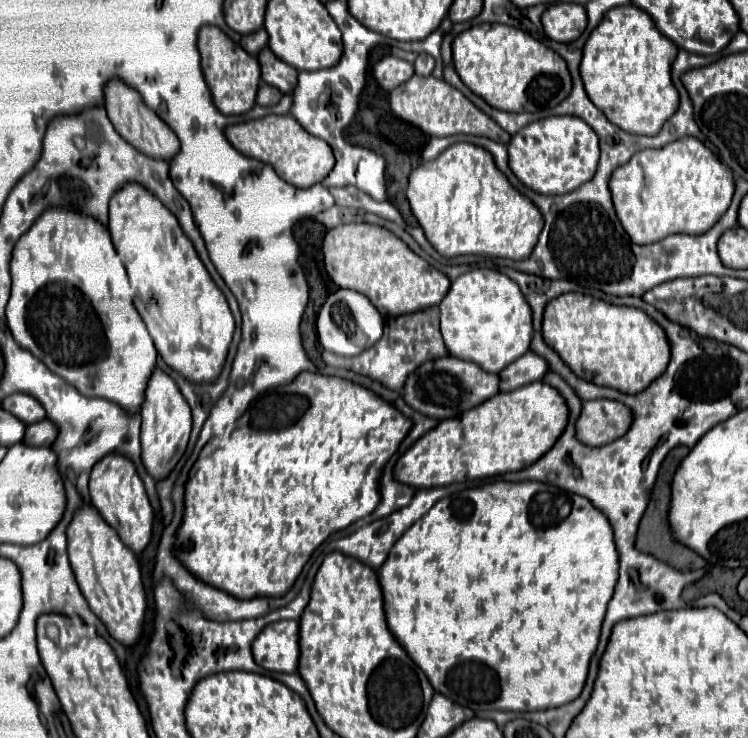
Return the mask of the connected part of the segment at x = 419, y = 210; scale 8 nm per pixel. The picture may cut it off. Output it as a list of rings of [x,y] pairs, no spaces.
[[[468,142],[452,144],[438,158],[412,170],[406,198],[426,240],[444,258],[484,254],[524,260],[530,256],[542,230],[542,214],[538,208],[512,188],[496,168],[490,152]]]

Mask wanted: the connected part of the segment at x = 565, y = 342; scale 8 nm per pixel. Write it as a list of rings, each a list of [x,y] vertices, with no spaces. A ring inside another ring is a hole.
[[[566,292],[550,300],[544,308],[542,336],[578,378],[626,394],[642,392],[670,362],[670,344],[664,330],[642,310],[614,306],[586,294]]]

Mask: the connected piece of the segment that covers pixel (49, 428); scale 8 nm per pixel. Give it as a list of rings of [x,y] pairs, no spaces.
[[[40,420],[36,424],[26,426],[26,434],[22,442],[30,446],[50,446],[56,440],[56,434],[58,430],[50,420]]]

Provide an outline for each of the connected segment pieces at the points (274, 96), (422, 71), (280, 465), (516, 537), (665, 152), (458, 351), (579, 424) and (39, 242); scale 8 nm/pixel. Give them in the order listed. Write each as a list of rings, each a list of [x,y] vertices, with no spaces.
[[[262,82],[260,88],[258,88],[258,94],[256,94],[256,104],[260,104],[260,106],[272,106],[280,98],[282,98],[282,92],[278,92],[278,88]]]
[[[418,54],[416,62],[414,62],[414,72],[418,76],[428,76],[428,74],[432,74],[432,68],[434,68],[434,58],[428,54]]]
[[[300,372],[290,384],[272,388],[264,392],[260,398],[256,398],[250,408],[234,422],[234,426],[228,430],[228,434],[220,440],[220,446],[210,452],[204,458],[198,458],[188,472],[188,482],[184,488],[184,518],[180,528],[176,530],[174,536],[174,556],[184,564],[184,568],[202,580],[204,584],[224,590],[240,600],[250,600],[254,596],[268,596],[276,598],[288,592],[288,588],[294,584],[298,578],[302,566],[308,562],[310,554],[332,534],[338,532],[358,518],[368,516],[380,496],[378,496],[378,476],[384,468],[384,464],[390,460],[390,456],[398,450],[398,444],[404,440],[404,436],[410,432],[412,422],[404,418],[392,404],[384,402],[380,396],[372,394],[360,384],[336,378],[336,376],[324,376],[324,374],[314,374],[314,372]]]
[[[504,482],[492,484],[490,488],[472,488],[458,496],[442,498],[418,524],[412,524],[394,544],[386,564],[378,568],[378,582],[384,596],[386,622],[396,638],[396,642],[410,654],[414,664],[422,668],[436,692],[450,696],[454,702],[468,706],[472,710],[514,710],[514,712],[532,712],[558,708],[566,702],[572,702],[580,696],[592,654],[596,652],[600,626],[606,614],[606,606],[614,594],[618,580],[618,552],[614,546],[614,536],[606,516],[596,510],[590,500],[560,492],[558,488],[542,482]]]
[[[680,138],[664,148],[636,152],[610,176],[616,216],[634,244],[652,244],[670,234],[704,234],[730,206],[732,172],[696,138]]]
[[[478,268],[470,270],[462,276],[458,276],[452,284],[444,300],[440,302],[440,332],[446,344],[446,350],[450,356],[470,360],[478,364],[482,370],[498,374],[504,370],[510,362],[520,358],[530,350],[532,340],[532,312],[528,302],[524,300],[520,288],[516,282],[512,282],[508,276],[490,270],[490,268]]]
[[[614,400],[582,402],[580,418],[576,420],[576,438],[586,446],[604,446],[626,434],[630,428],[630,410]]]
[[[46,208],[36,224],[16,242],[10,274],[12,296],[6,306],[6,320],[14,340],[84,396],[112,400],[130,412],[140,410],[146,382],[156,366],[156,348],[144,320],[134,308],[134,290],[130,288],[126,266],[110,240],[108,228],[68,208]]]

